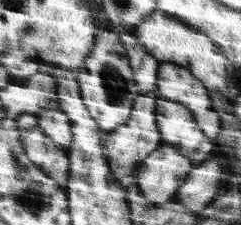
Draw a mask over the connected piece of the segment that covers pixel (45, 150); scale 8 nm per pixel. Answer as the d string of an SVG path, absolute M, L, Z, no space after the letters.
M40 131L38 133L39 135L24 134L28 156L51 177L56 178L62 186L67 187L72 176L72 160L69 152L52 137Z

